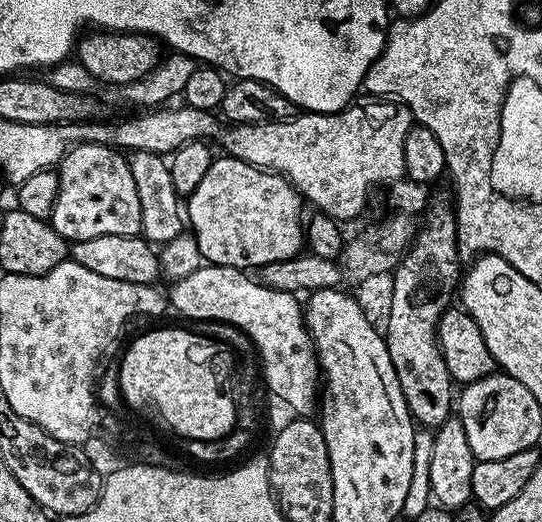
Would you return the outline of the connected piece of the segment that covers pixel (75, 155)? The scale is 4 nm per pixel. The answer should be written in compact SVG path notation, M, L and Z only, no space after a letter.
M75 145L67 149L56 169L58 194L48 218L50 226L73 243L96 235L137 236L141 232L140 199L129 160L108 145Z

